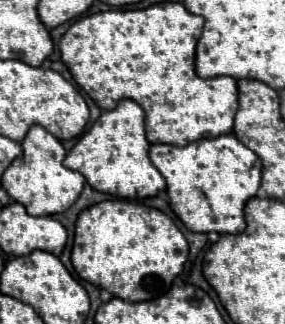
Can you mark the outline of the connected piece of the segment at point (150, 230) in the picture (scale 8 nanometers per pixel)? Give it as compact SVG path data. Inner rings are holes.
M101 201L81 211L75 227L71 263L79 277L125 301L149 301L165 295L189 257L187 239L177 225L159 209L139 202Z

